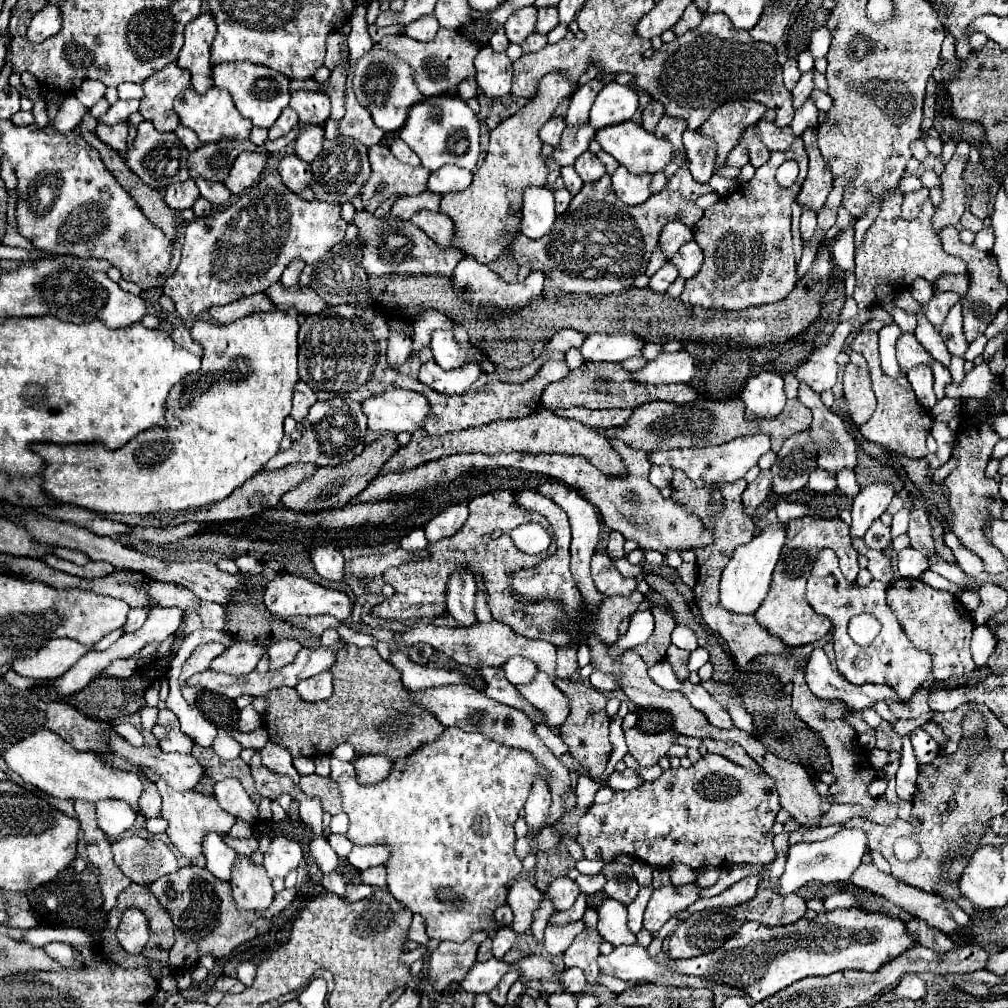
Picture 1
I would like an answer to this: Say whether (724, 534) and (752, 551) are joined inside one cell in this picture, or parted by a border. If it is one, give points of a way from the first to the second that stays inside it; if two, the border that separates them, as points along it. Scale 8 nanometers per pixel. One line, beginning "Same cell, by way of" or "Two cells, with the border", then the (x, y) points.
Two cells, with the border (755, 613), (737, 614), (721, 606), (720, 579), (724, 567), (732, 558), (735, 548), (752, 541), (753, 536), (756, 536), (758, 530)

